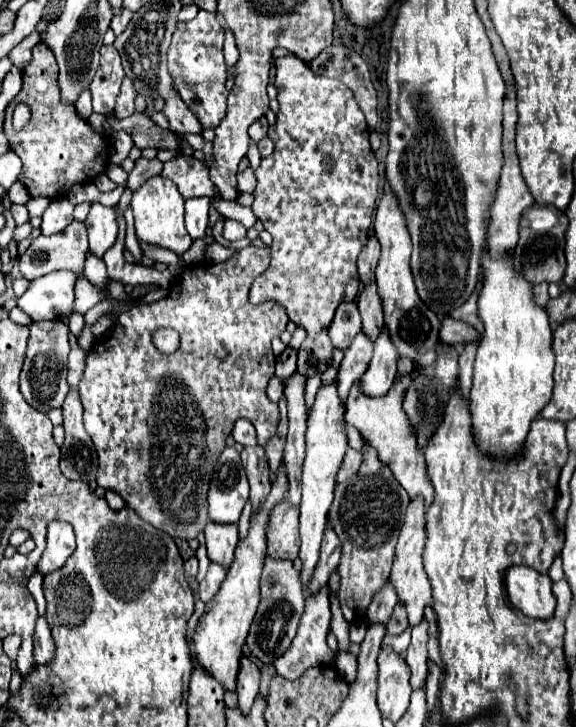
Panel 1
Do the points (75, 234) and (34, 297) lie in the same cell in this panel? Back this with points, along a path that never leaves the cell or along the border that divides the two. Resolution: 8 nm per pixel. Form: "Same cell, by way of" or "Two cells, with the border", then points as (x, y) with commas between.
Two cells, with the border (31, 282), (38, 279), (38, 277), (43, 277), (48, 275), (48, 273), (59, 270), (73, 271), (79, 276)

